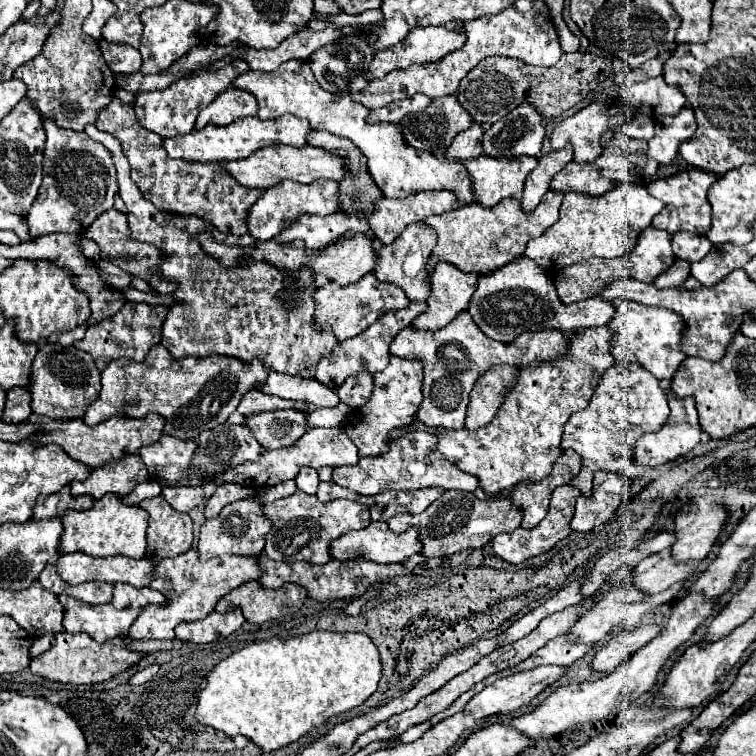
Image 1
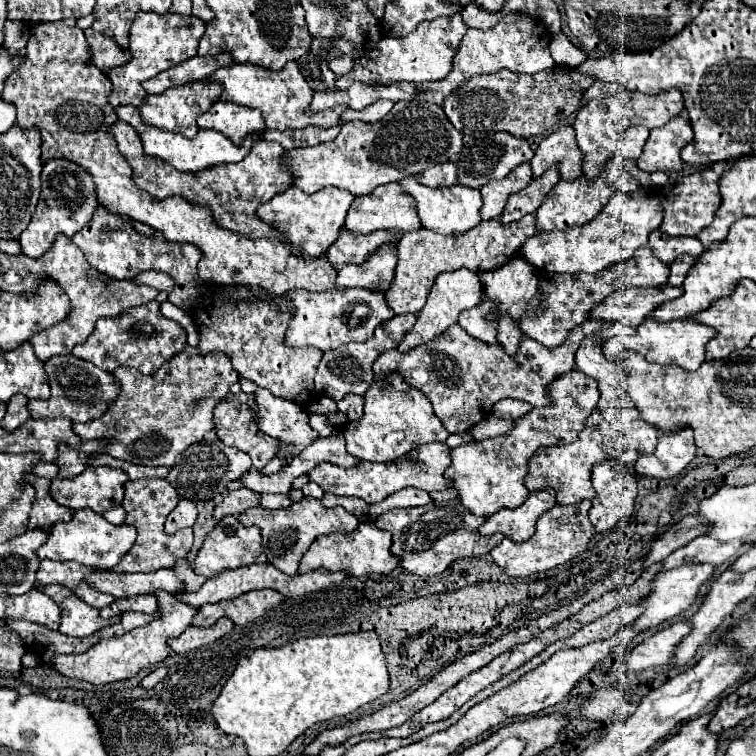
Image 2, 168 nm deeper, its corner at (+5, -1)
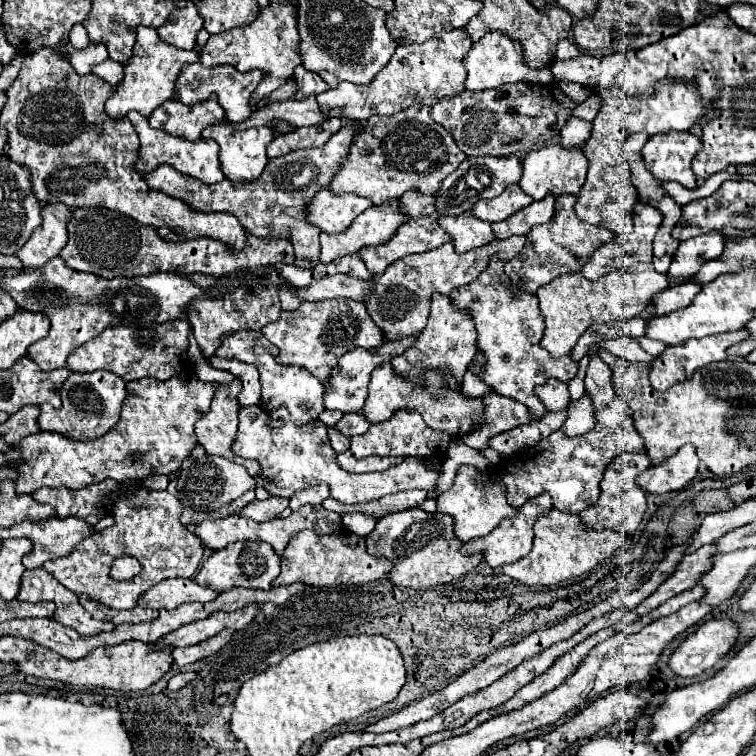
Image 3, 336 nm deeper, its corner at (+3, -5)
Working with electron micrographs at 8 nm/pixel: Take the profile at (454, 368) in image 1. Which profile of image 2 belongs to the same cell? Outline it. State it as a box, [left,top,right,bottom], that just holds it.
[372,319,604,433]

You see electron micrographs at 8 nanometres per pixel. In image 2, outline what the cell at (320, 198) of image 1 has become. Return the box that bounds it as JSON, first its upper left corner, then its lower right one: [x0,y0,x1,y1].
[256,187,354,257]

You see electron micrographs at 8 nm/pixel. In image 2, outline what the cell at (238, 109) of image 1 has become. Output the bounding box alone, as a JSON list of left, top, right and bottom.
[198,103,266,145]

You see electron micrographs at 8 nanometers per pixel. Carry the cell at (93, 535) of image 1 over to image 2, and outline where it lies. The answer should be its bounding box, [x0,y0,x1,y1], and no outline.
[38,509,136,569]

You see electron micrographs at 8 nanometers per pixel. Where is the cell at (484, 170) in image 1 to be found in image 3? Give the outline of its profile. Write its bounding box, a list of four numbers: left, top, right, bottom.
[472,183,534,221]

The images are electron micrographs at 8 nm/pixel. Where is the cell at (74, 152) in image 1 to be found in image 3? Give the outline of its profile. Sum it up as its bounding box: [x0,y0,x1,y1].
[16,203,72,267]

